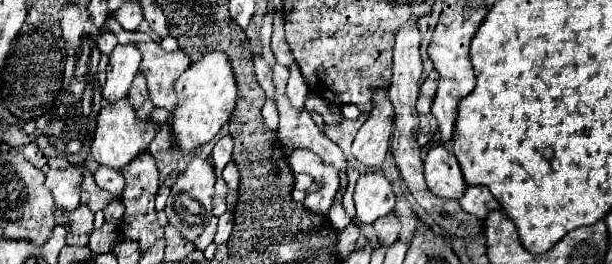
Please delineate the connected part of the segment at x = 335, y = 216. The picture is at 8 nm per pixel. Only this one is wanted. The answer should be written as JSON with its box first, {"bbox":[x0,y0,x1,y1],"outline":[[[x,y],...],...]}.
{"bbox":[326,198,351,232],"outline":[[[336,198],[334,199],[334,202],[328,210],[326,216],[330,224],[332,224],[332,228],[334,228],[336,232],[340,232],[351,222],[351,218],[345,212],[342,206],[342,202],[337,200]]]}

